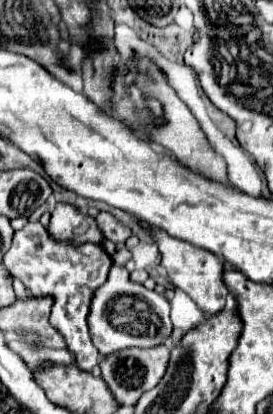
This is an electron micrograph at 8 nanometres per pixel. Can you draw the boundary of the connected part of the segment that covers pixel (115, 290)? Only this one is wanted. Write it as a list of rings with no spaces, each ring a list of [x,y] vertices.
[[[112,266],[108,280],[98,288],[98,294],[94,294],[88,326],[92,342],[102,358],[124,348],[154,348],[172,336],[170,302],[162,294],[132,282],[130,272],[124,266]]]

